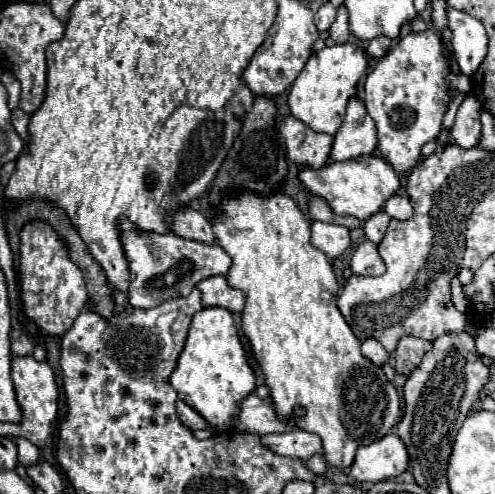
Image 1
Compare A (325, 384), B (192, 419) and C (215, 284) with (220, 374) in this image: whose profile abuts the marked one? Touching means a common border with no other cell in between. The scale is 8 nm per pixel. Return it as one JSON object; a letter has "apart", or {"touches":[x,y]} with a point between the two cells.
{"A":{"touches":[239,330]},"B":{"touches":[195,410]},"C":{"touches":[222,307]}}

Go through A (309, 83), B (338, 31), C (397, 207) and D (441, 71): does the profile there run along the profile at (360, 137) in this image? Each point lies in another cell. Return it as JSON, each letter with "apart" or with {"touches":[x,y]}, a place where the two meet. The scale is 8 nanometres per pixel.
{"A":{"touches":[345,114]},"B":"apart","C":"apart","D":{"touches":[371,119]}}

